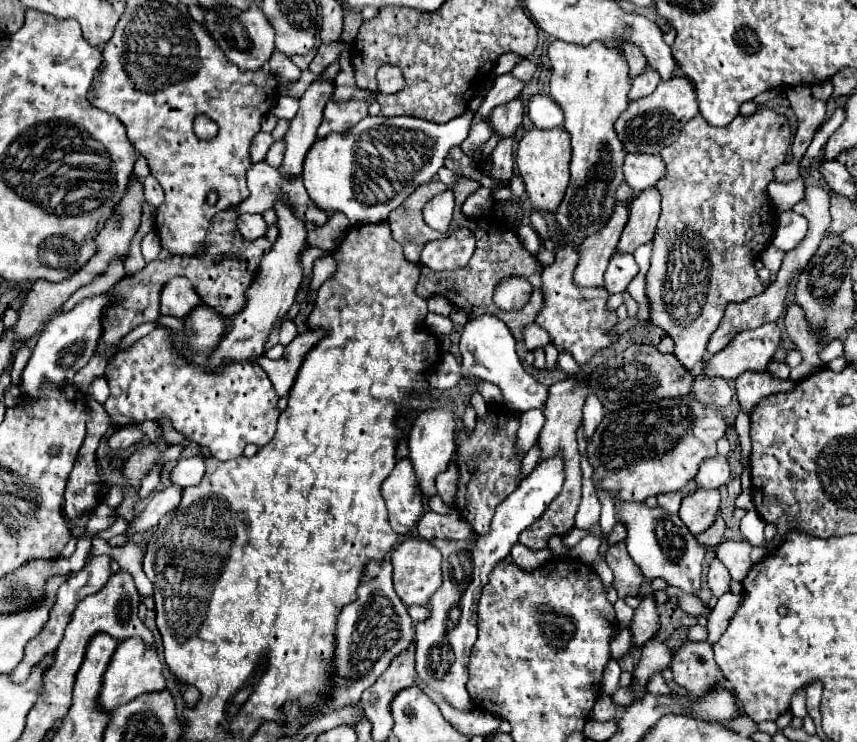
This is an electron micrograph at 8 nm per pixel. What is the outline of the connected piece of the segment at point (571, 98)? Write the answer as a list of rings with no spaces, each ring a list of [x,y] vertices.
[[[552,41],[548,47],[548,59],[552,63],[552,79],[550,79],[550,95],[558,103],[564,113],[564,129],[570,133],[572,139],[572,161],[570,161],[570,185],[560,207],[554,211],[556,223],[566,237],[574,241],[582,241],[588,235],[596,233],[606,225],[610,219],[616,199],[616,187],[624,181],[622,179],[622,143],[616,137],[614,123],[628,107],[628,91],[630,91],[630,77],[628,77],[628,63],[618,53],[618,49],[608,49],[602,43],[590,43],[588,47],[582,45],[568,45],[566,41]]]

